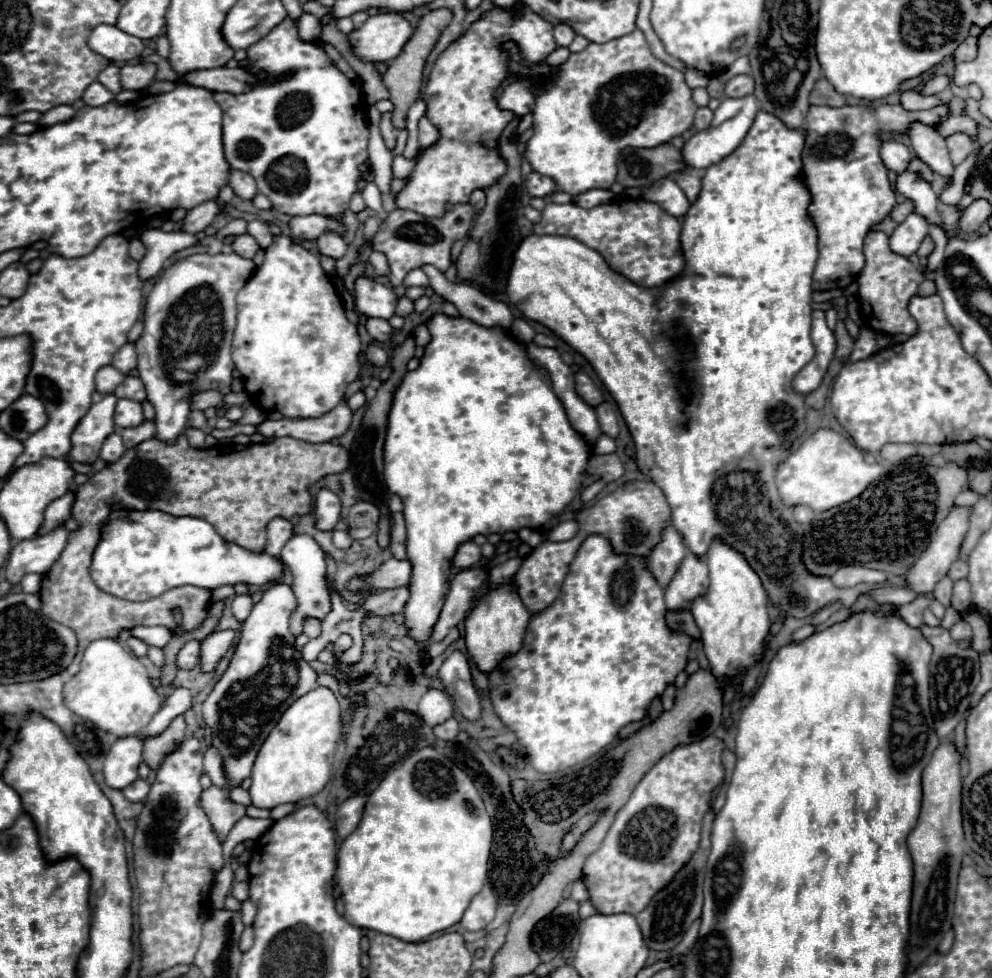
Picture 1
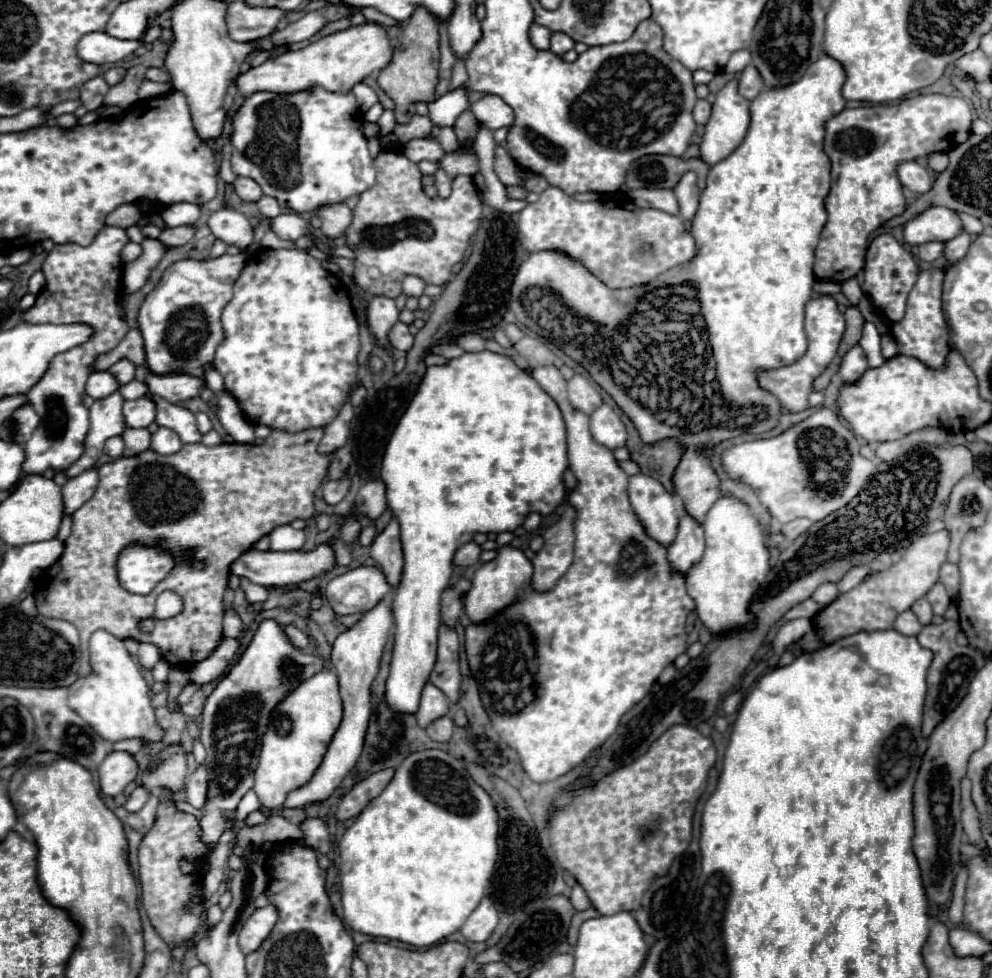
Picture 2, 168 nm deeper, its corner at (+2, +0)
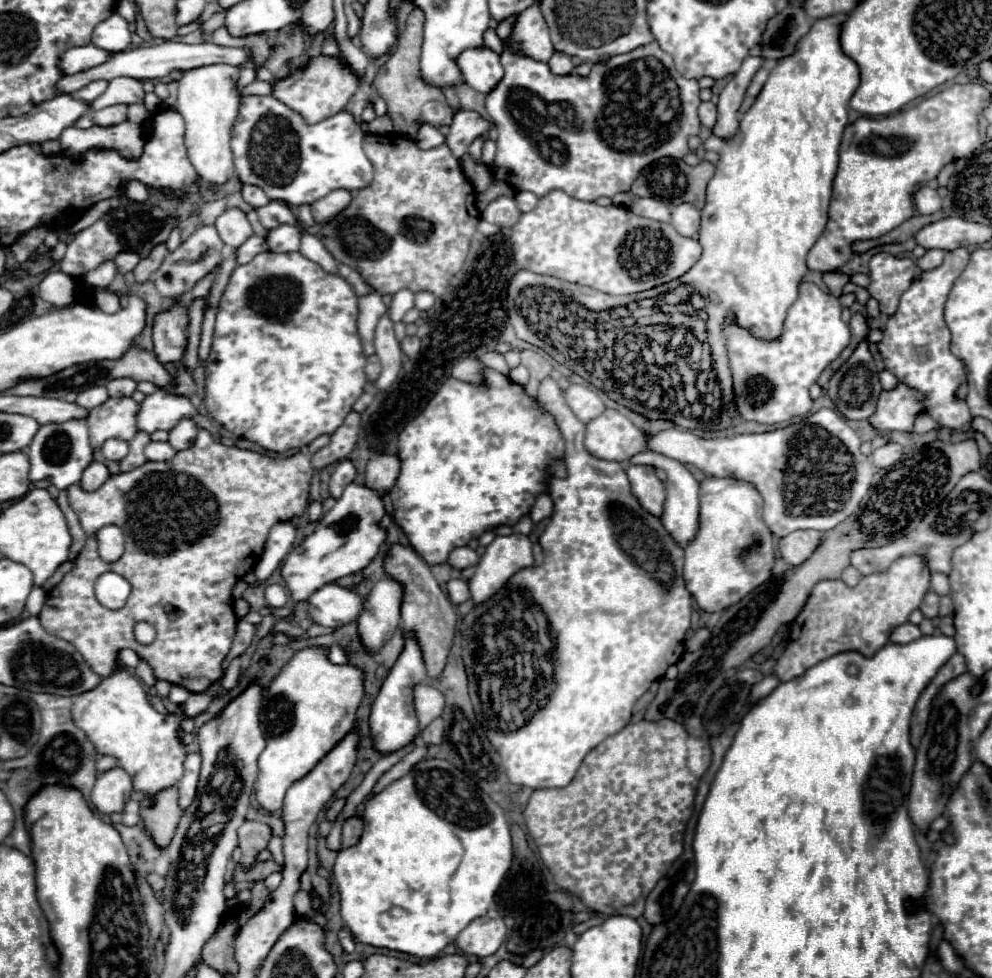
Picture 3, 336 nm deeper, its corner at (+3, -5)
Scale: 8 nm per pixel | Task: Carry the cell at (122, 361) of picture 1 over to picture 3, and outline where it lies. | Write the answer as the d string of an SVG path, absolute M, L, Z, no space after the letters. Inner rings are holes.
M121 377L121 379L113 379L107 383L107 391L111 397L129 397L133 391L137 389L137 383L129 377Z

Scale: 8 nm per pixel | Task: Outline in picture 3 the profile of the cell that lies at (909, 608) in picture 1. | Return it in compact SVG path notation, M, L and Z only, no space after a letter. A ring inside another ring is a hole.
M903 623L903 625L895 627L891 633L893 643L911 643L911 641L917 641L919 637L921 637L921 631L913 623Z

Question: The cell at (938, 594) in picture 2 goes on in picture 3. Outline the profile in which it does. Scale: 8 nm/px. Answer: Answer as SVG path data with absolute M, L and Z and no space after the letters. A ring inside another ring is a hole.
M929 591L929 593L925 595L925 599L921 601L921 607L919 607L919 609L923 611L923 615L925 615L927 619L935 619L935 617L939 615L939 595L933 593L933 591Z

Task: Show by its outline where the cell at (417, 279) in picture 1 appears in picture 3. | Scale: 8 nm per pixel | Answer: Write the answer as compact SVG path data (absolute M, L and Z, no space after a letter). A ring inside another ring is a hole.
M401 289L399 293L393 295L391 307L389 307L389 313L391 313L393 321L401 321L403 315L413 307L413 297L415 297L415 293L409 291L409 289Z

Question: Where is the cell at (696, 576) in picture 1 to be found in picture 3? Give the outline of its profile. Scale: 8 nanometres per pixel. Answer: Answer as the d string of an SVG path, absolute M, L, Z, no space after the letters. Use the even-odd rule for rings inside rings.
M641 451L637 455L633 455L629 459L629 465L641 465L641 463L649 463L655 467L661 467L667 473L667 501L663 507L663 515L661 521L665 525L665 529L669 531L669 535L673 537L673 541L685 549L697 535L699 529L699 483L695 481L695 477L685 469L683 463L677 463L675 459L657 455L657 453L649 453L649 451Z

